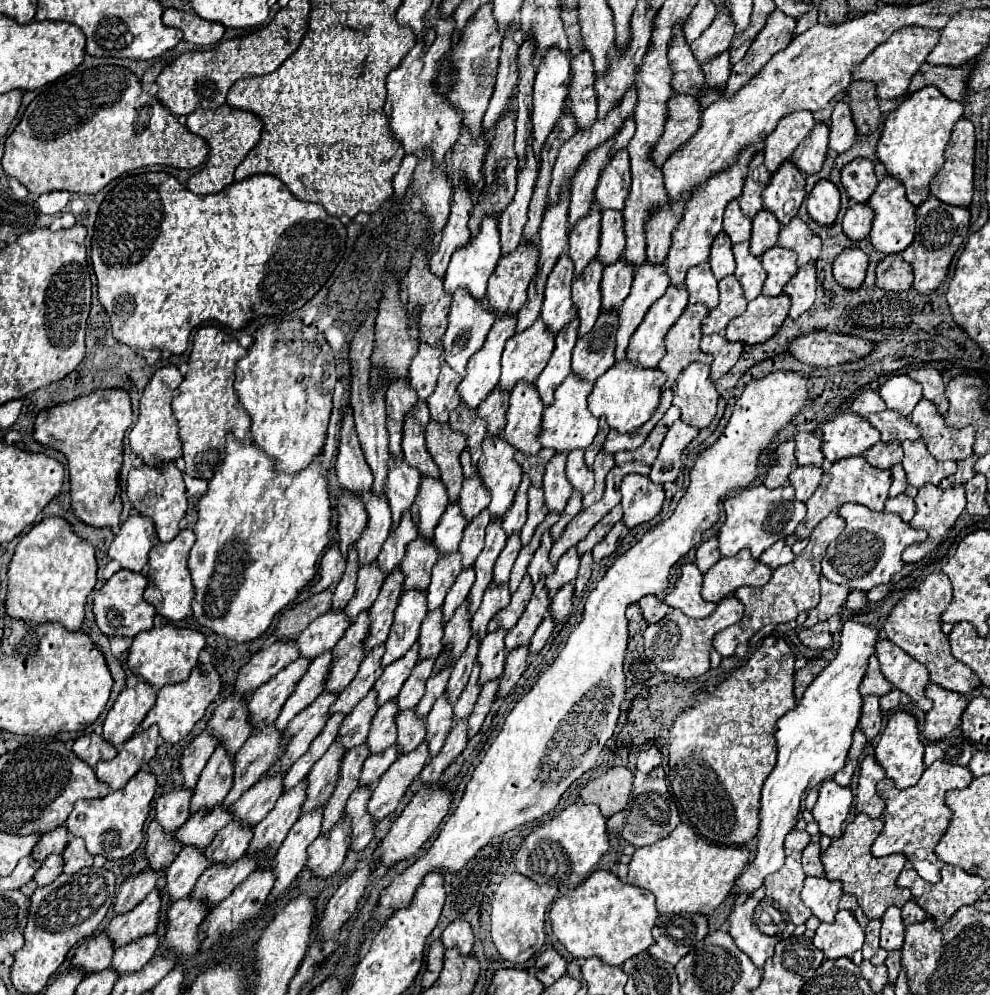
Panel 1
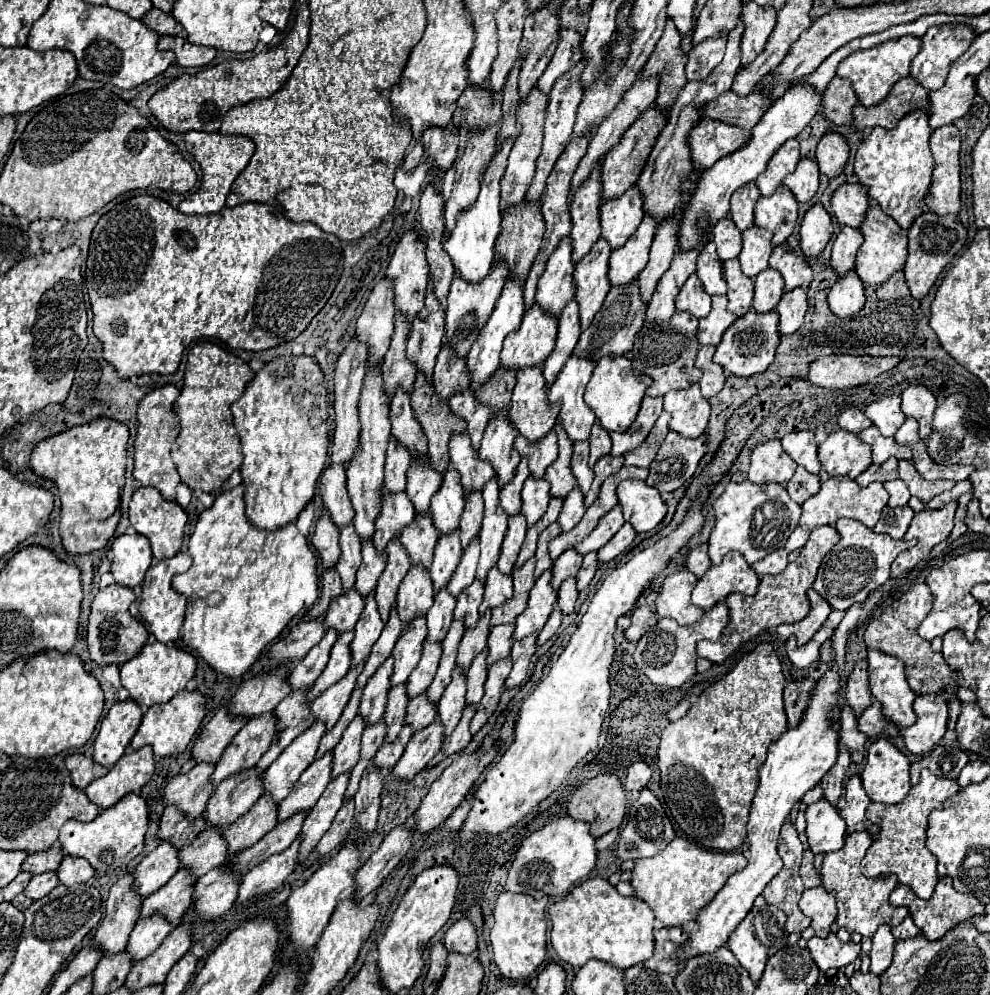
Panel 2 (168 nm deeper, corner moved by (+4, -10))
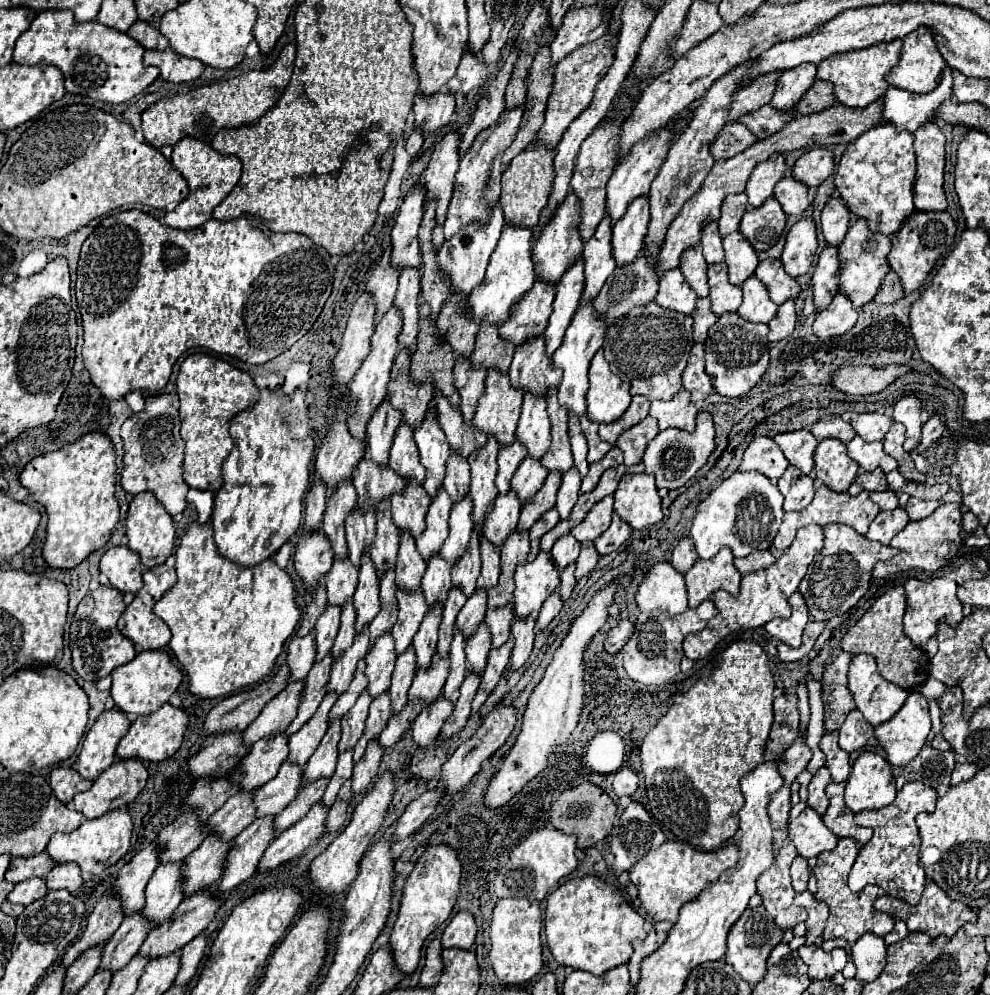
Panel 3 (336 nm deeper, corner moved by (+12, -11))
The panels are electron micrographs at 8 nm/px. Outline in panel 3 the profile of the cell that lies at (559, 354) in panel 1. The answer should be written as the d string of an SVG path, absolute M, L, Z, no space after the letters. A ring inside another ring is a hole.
M578 258L556 284L554 312L548 320L548 328L544 330L548 356L552 356L558 344L562 342L562 336L566 332L566 326L570 326L570 320L582 298L582 292L584 292L584 264L582 258Z

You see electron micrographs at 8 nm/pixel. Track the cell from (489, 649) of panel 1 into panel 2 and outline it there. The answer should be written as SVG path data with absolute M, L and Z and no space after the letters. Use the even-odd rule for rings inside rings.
M512 623L496 625L490 631L490 635L488 635L488 667L510 657L512 633L514 633L514 625Z

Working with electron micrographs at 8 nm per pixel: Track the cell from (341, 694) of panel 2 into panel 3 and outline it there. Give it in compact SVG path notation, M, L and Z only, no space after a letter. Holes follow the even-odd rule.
M368 626L362 628L362 632L356 634L354 638L354 644L350 648L346 648L332 664L332 672L330 672L330 682L328 682L328 692L334 690L336 694L340 694L344 688L350 686L350 680L354 676L354 668L356 668L356 662L360 658L366 656L368 652L368 646L370 646L370 640L368 640Z

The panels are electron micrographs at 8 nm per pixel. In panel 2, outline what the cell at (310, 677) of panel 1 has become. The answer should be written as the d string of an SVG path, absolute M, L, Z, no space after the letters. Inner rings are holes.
M346 631L346 635L340 635L330 651L330 659L322 675L312 683L308 691L308 701L314 701L322 691L326 691L330 685L338 683L350 669L350 639L354 637L354 631Z

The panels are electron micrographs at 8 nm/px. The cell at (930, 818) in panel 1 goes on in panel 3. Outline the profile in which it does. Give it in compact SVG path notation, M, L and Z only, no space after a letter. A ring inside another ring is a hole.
M906 782L902 790L898 790L896 800L882 810L864 810L856 814L858 826L868 826L874 830L872 840L864 844L858 852L858 858L850 870L848 886L858 892L868 884L880 886L888 896L904 900L906 904L918 904L924 888L924 870L918 864L920 852L920 836L916 826L916 816L920 812L934 812L936 790L926 788L926 784Z

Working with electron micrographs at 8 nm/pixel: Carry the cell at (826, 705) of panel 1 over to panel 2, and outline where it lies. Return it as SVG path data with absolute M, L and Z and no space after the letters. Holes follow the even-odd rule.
M828 669L822 679L818 679L808 707L802 715L802 721L794 727L784 731L770 747L768 747L768 759L760 767L760 783L756 789L756 795L752 799L750 809L750 821L748 821L748 839L750 839L750 859L744 871L730 875L722 891L714 897L714 901L704 907L696 919L700 929L696 933L690 933L690 939L686 947L680 951L678 959L686 961L694 955L702 953L714 953L714 949L722 947L730 933L740 925L740 921L746 917L746 913L752 909L754 899L762 893L762 889L770 883L774 875L782 869L782 859L776 851L776 841L780 835L780 829L784 821L788 819L794 805L804 797L806 791L816 787L824 775L834 767L838 757L838 721L832 721L832 711L838 707L838 697L842 689L842 679L836 669Z

